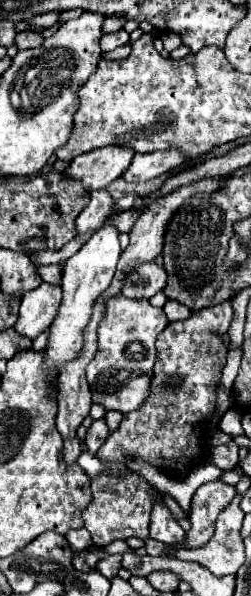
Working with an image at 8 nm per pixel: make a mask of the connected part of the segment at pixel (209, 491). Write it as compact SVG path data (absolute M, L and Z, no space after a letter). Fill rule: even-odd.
M213 481L201 485L191 501L191 529L187 531L187 541L185 545L175 545L175 547L203 547L215 529L217 515L229 505L229 501L235 497L235 487L223 483L223 481Z

